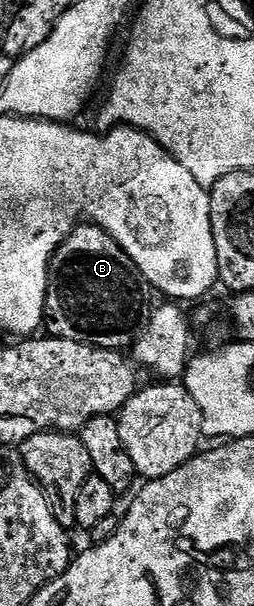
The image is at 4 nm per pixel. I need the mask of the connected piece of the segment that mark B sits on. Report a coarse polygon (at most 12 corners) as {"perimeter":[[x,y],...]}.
{"perimeter":[[99,225],[51,257],[45,329],[127,351],[151,284]]}

